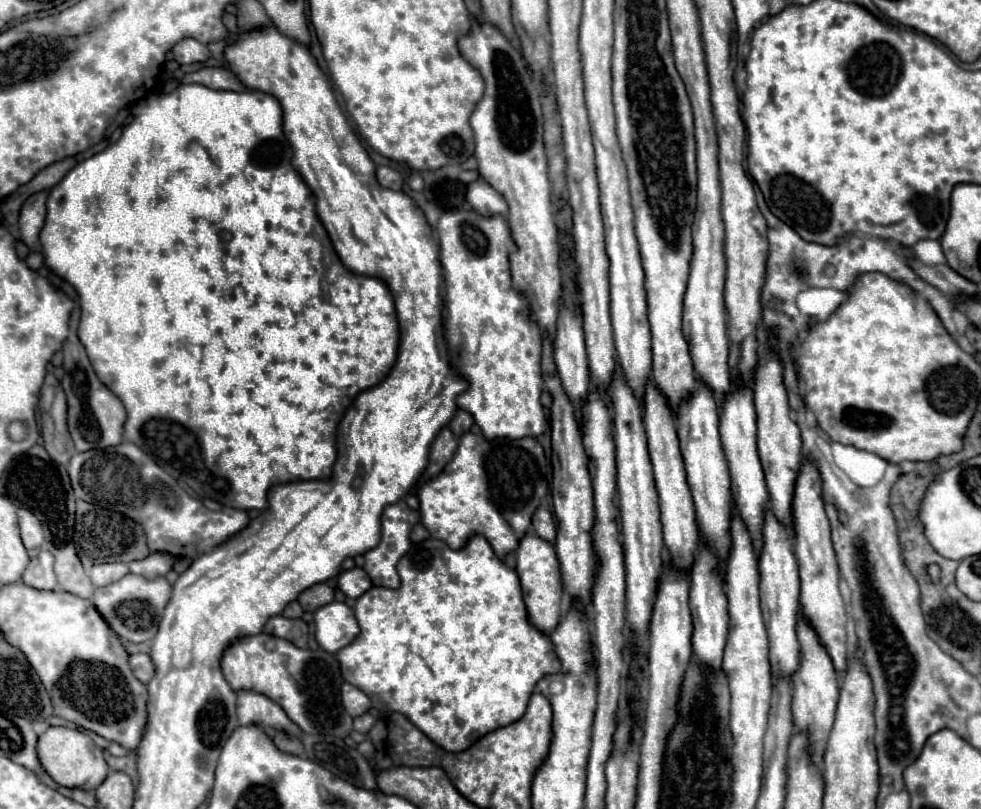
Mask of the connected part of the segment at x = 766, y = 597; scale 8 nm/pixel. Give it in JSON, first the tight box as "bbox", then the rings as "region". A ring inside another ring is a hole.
{"bbox":[759,509,801,677],"region":[[[767,509],[763,525],[763,551],[759,555],[761,571],[761,611],[765,629],[769,635],[769,661],[771,675],[791,677],[799,669],[801,651],[797,641],[797,619],[799,619],[799,571],[793,555],[793,545],[789,541],[789,529],[785,529],[775,515]]]}

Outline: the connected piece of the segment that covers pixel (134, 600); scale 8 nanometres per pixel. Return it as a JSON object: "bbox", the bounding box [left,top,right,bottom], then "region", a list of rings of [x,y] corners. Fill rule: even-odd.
{"bbox":[93,573,171,643],"region":[[[127,573],[117,583],[95,589],[93,603],[95,603],[95,609],[101,613],[101,617],[105,619],[105,623],[121,639],[127,639],[133,643],[143,643],[143,641],[153,639],[153,635],[157,633],[157,627],[161,623],[163,609],[165,609],[169,597],[171,597],[171,585],[167,583],[165,577],[147,579],[143,575]],[[153,617],[155,617],[155,625],[153,625]]]}

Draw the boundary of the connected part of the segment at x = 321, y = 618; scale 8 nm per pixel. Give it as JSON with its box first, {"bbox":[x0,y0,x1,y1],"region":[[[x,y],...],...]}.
{"bbox":[315,601,357,653],"region":[[[341,601],[327,603],[315,611],[315,639],[329,653],[347,647],[357,637],[357,631],[353,609]]]}

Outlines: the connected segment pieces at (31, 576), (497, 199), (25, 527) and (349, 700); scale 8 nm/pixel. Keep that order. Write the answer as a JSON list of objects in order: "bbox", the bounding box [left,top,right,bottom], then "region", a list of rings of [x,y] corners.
[{"bbox":[23,551,57,591],"region":[[[39,551],[29,567],[23,573],[23,583],[33,587],[33,589],[41,589],[41,591],[53,591],[57,589],[57,579],[55,579],[55,571],[53,571],[53,555],[49,551]]]},{"bbox":[467,179,509,215],"region":[[[479,179],[467,187],[467,201],[479,215],[501,215],[509,211],[503,195],[495,191],[485,179]]]},{"bbox":[17,509,45,549],"region":[[[19,509],[17,515],[19,515],[19,527],[21,527],[23,545],[27,549],[39,549],[43,545],[43,541],[45,541],[43,527],[41,527],[39,519],[27,509]]]},{"bbox":[341,683,371,717],"region":[[[343,683],[343,687],[341,687],[341,699],[343,699],[345,711],[347,711],[351,717],[365,715],[365,713],[371,709],[369,697],[367,697],[361,689],[353,687],[351,683]]]}]

